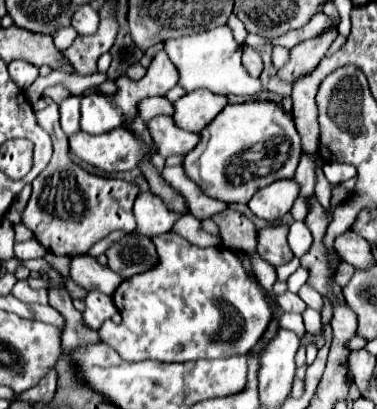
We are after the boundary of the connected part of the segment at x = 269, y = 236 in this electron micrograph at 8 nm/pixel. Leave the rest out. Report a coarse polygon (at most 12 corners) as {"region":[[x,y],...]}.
{"region":[[288,226],[258,230],[256,252],[274,268],[294,258]]}

